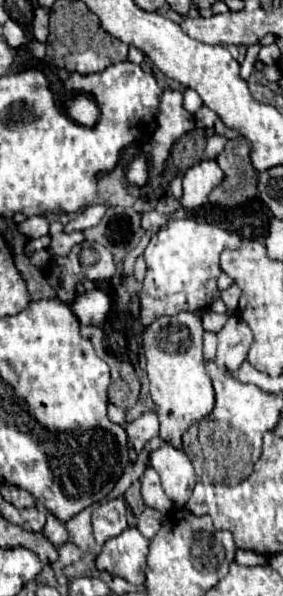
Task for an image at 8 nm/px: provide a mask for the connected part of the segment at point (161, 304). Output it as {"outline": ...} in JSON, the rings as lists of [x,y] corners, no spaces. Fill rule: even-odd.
{"outline":[[[168,220],[168,224],[156,232],[148,244],[148,248],[144,250],[144,260],[146,260],[146,278],[144,278],[144,286],[140,292],[140,306],[142,306],[142,314],[140,320],[144,326],[150,326],[150,322],[154,322],[160,316],[174,316],[180,314],[184,310],[196,310],[196,308],[206,308],[210,306],[220,294],[216,288],[216,278],[222,272],[218,258],[220,252],[226,248],[238,248],[240,246],[240,236],[238,234],[230,234],[218,226],[206,224],[206,222],[196,222],[196,220]]]}

